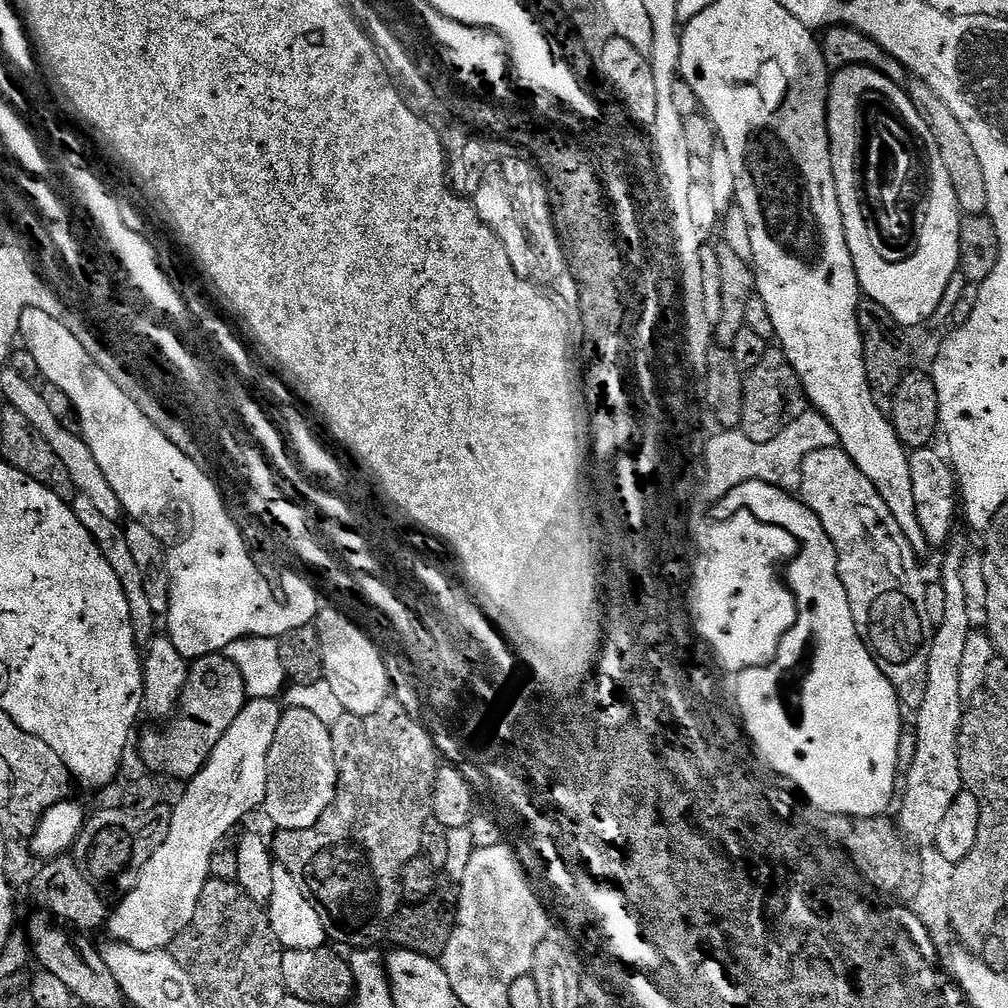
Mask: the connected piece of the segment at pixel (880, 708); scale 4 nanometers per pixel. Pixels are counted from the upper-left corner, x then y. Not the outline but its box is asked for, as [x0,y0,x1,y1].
[715,480,902,817]

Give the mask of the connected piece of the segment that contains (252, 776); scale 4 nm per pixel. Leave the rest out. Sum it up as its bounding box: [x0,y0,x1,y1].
[106,698,282,952]

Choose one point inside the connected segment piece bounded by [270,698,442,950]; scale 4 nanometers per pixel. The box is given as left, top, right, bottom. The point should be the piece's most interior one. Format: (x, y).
(349, 863)

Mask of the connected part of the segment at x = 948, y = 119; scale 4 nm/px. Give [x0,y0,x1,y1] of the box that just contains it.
[907,79,989,215]

